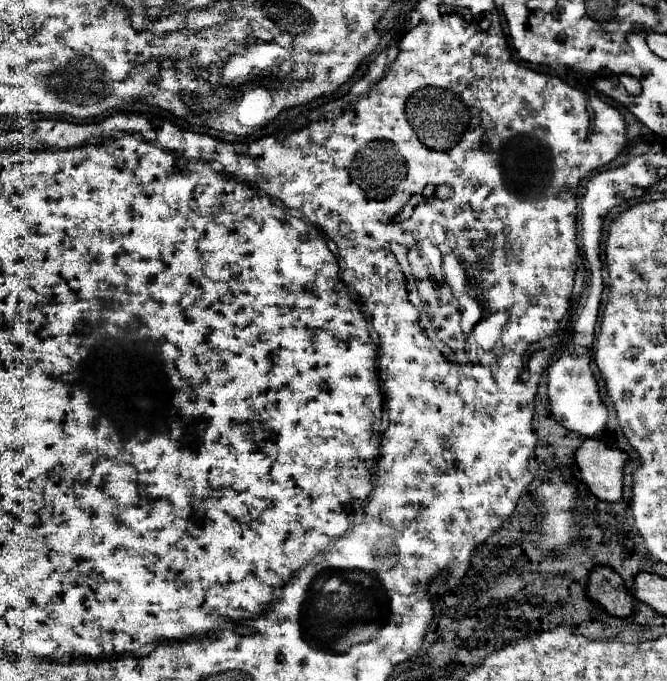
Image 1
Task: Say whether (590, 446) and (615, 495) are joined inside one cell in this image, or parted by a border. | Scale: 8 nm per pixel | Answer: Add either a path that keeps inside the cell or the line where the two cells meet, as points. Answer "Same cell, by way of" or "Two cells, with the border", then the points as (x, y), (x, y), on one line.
Same cell, by way of (610, 469)

